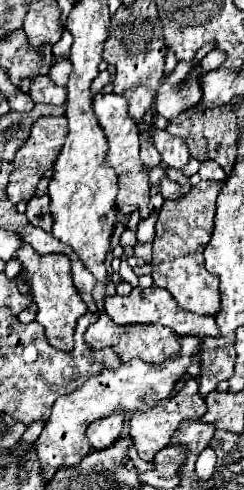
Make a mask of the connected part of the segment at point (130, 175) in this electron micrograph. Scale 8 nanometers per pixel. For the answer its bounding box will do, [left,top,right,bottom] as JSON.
[93,94,151,220]

